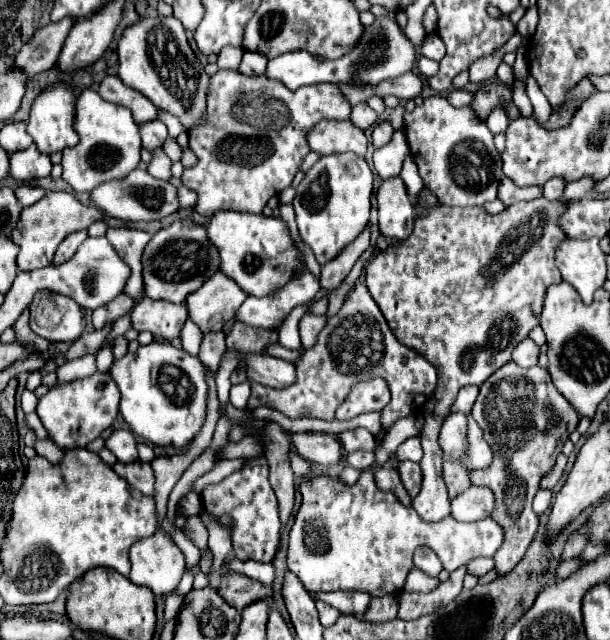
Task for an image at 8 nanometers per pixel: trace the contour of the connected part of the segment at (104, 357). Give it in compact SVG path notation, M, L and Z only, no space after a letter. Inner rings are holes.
M108 346L108 348L104 348L104 350L98 352L98 356L96 356L96 368L100 372L108 372L110 366L112 366L112 348Z

